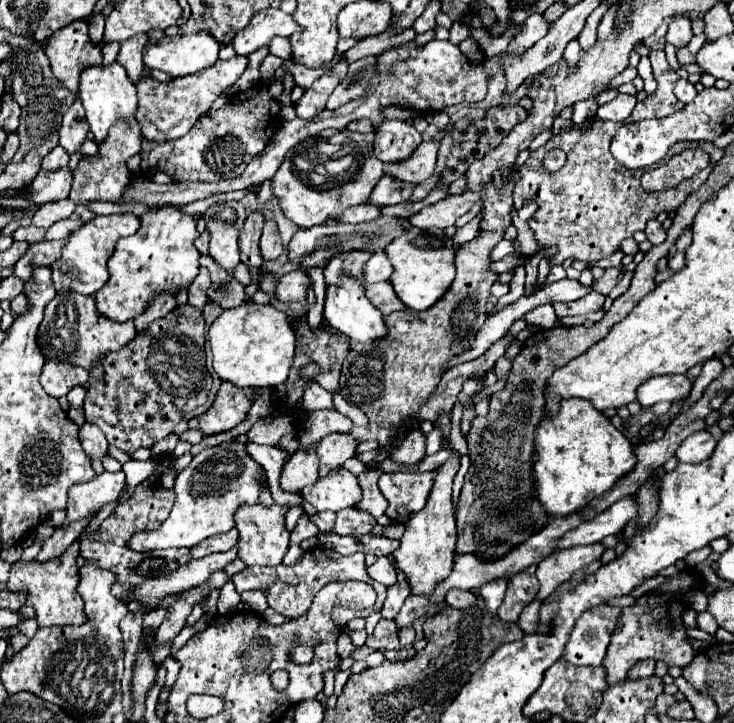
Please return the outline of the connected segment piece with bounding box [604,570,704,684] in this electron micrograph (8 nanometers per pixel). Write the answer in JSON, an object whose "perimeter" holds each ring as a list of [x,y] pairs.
{"perimeter":[[[682,570],[676,576],[668,578],[660,588],[640,596],[636,600],[636,606],[624,608],[622,616],[618,618],[616,630],[612,634],[604,668],[606,668],[606,682],[616,684],[626,680],[628,670],[646,658],[664,660],[668,666],[688,666],[692,658],[696,656],[692,646],[688,644],[686,628],[682,624],[682,612],[688,608],[688,602],[694,592],[700,592],[704,588],[704,578],[696,570]]]}

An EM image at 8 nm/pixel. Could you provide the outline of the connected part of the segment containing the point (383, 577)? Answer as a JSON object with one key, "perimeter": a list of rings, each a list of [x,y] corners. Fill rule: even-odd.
{"perimeter":[[[380,556],[370,568],[368,568],[368,576],[376,582],[382,582],[384,586],[392,586],[396,582],[396,570],[392,566],[390,556]]]}

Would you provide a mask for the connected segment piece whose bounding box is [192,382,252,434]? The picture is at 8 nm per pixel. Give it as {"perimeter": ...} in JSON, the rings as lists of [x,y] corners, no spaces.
{"perimeter":[[[222,382],[214,398],[214,404],[208,408],[208,412],[192,420],[202,420],[204,434],[218,434],[238,426],[246,418],[250,406],[252,406],[252,390],[242,390],[230,382]]]}

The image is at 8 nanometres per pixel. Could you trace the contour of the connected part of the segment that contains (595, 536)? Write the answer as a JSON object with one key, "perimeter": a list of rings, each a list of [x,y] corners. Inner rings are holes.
{"perimeter":[[[634,496],[622,498],[614,506],[606,508],[602,514],[596,514],[590,522],[582,522],[582,526],[578,526],[578,530],[574,530],[574,532],[570,530],[570,534],[566,534],[566,538],[558,540],[558,546],[554,546],[554,552],[600,542],[602,538],[620,532],[628,524],[628,520],[634,518],[636,514],[638,514],[638,508],[636,508]]]}

